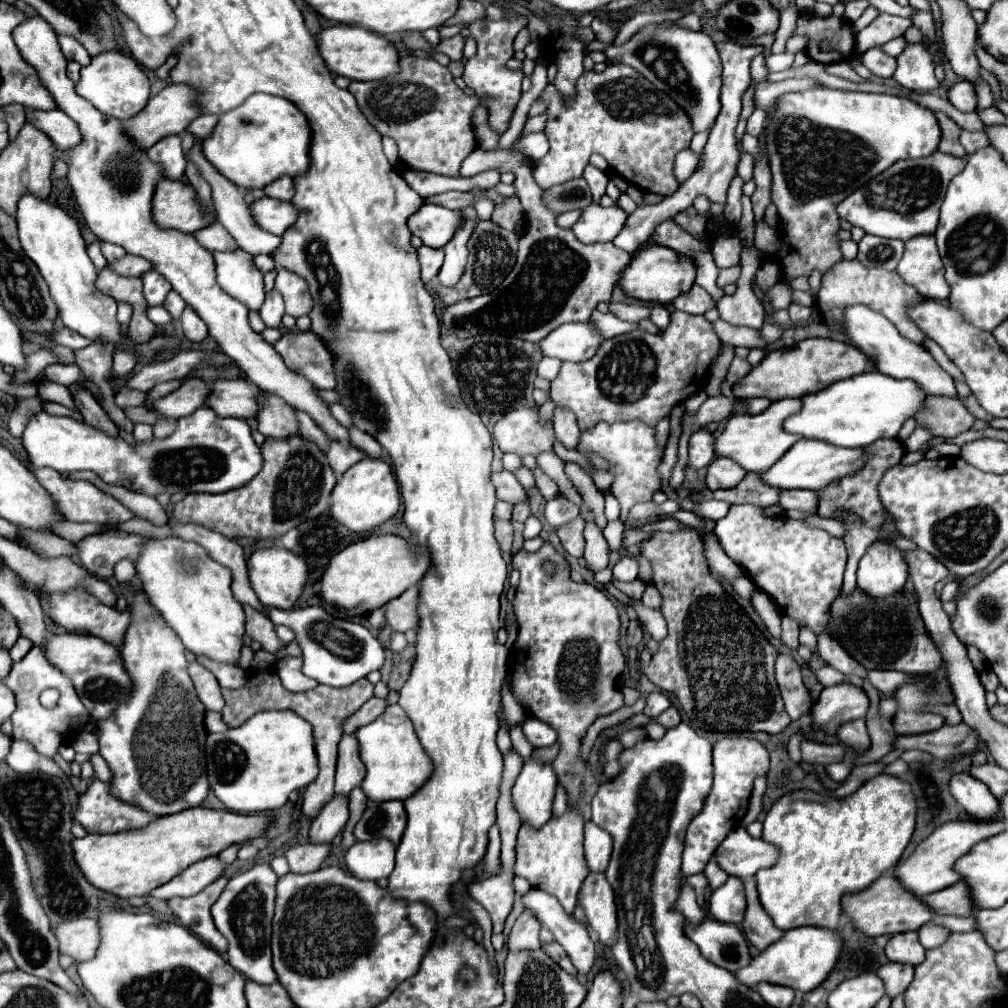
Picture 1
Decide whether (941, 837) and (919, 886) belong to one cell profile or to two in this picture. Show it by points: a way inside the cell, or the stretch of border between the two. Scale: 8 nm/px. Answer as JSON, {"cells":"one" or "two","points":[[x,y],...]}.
{"cells":"one","points":[[924,859]]}

